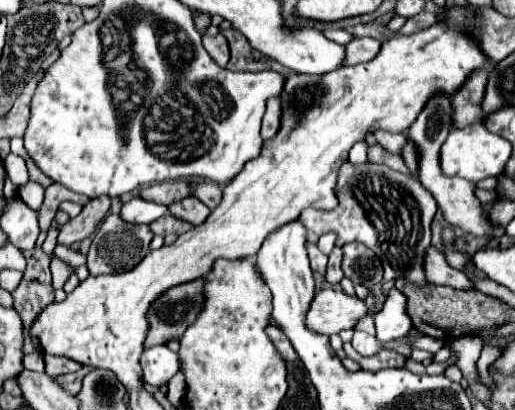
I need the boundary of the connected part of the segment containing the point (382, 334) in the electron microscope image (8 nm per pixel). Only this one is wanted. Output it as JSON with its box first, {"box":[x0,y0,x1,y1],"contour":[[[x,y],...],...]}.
{"box":[374,288,412,342],"contour":[[[392,288],[386,294],[384,308],[374,316],[374,322],[376,322],[376,338],[380,342],[396,340],[408,334],[408,330],[412,328],[412,320],[406,312],[406,296],[398,288]]]}

